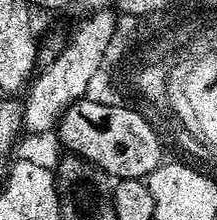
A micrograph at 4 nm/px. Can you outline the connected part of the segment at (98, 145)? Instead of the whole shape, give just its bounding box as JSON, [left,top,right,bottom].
[57,98,164,180]

